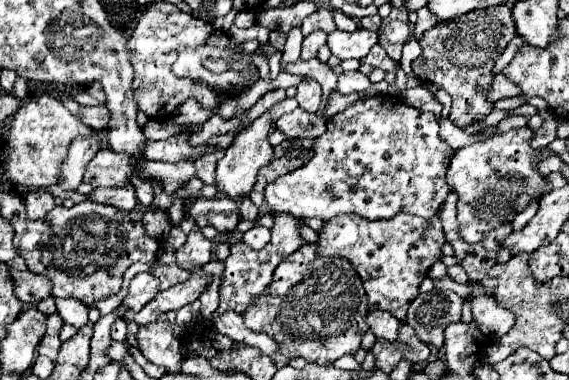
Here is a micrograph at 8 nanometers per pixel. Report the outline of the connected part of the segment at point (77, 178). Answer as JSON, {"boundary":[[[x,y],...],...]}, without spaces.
{"boundary":[[[78,136],[70,144],[68,156],[60,166],[60,182],[58,182],[58,186],[62,190],[76,190],[82,184],[82,176],[84,176],[84,170],[86,170],[88,162],[96,156],[98,150],[100,150],[100,146],[98,146],[94,136],[90,136],[90,138]]]}

